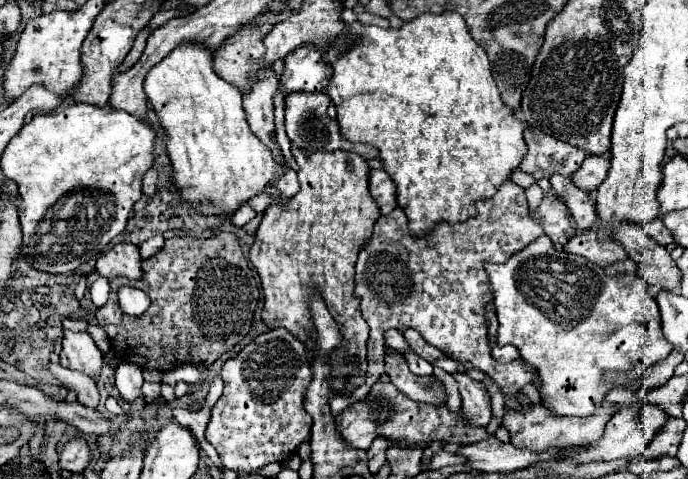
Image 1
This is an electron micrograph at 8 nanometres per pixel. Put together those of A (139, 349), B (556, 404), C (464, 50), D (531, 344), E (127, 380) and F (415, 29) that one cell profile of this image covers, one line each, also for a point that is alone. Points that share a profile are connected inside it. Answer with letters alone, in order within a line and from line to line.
A
B D
C F
E

